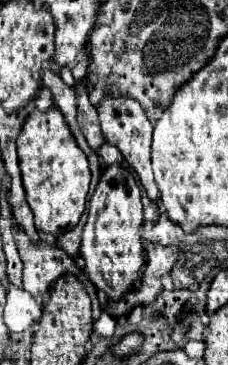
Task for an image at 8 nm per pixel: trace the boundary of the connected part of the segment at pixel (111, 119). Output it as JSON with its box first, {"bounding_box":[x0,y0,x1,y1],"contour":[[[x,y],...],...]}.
{"bounding_box":[98,99,160,203],"contour":[[[104,99],[104,103],[100,103],[98,107],[98,115],[100,115],[100,125],[102,131],[106,135],[106,141],[110,145],[114,145],[124,159],[130,163],[130,167],[136,171],[140,183],[144,185],[148,197],[152,203],[158,203],[160,191],[154,183],[152,177],[152,167],[150,167],[150,143],[152,143],[152,125],[148,121],[148,117],[144,115],[144,109],[140,107],[140,103],[136,103],[134,99]]]}

